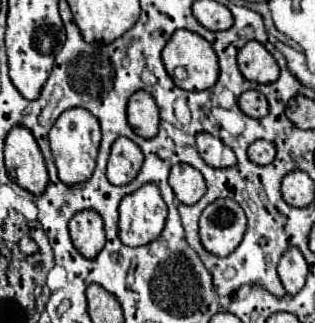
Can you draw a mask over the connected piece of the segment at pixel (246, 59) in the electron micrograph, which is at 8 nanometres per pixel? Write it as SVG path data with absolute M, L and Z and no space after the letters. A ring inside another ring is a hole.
M251 40L241 48L237 62L239 62L241 74L251 82L269 84L279 78L279 66L277 66L275 58L257 40Z

